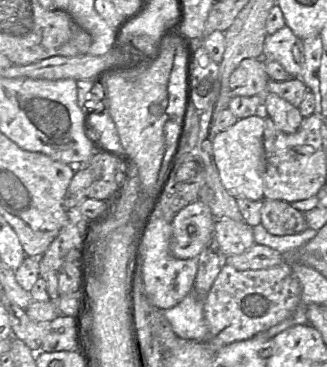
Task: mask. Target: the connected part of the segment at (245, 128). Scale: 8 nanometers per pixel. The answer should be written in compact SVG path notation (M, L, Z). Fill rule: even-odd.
M250 116L238 120L230 128L218 133L213 141L213 157L220 179L229 194L235 198L262 201L264 198L265 153L263 134L265 120Z

